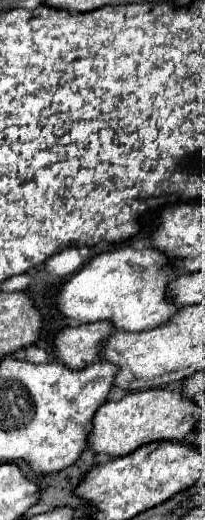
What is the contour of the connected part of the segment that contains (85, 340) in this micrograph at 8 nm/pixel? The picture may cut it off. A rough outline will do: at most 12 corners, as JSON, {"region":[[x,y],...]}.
{"region":[[113,322],[65,328],[53,340],[67,368],[99,360]]}

